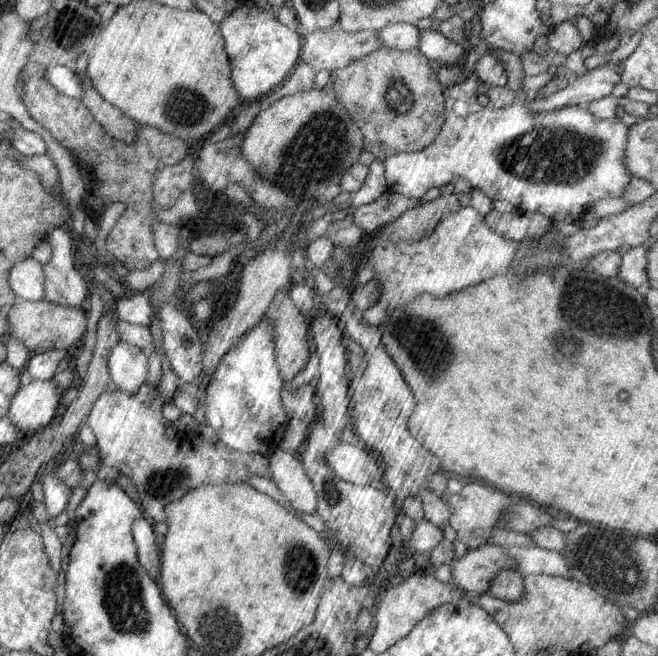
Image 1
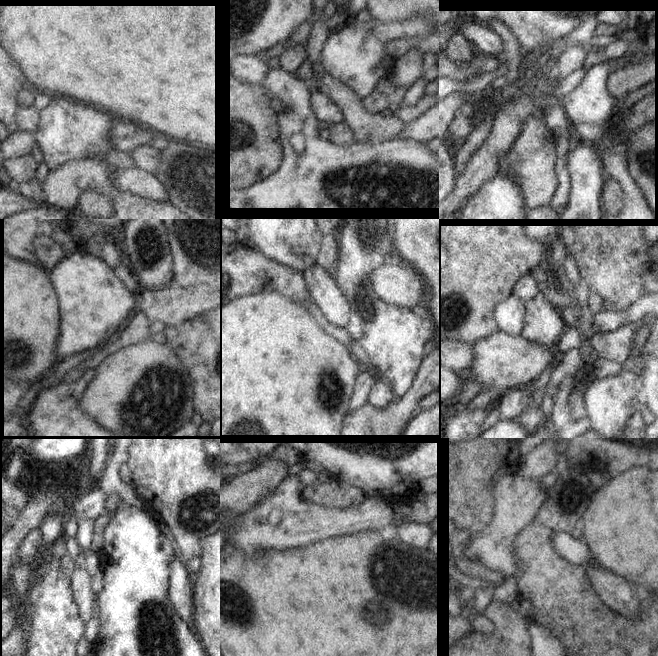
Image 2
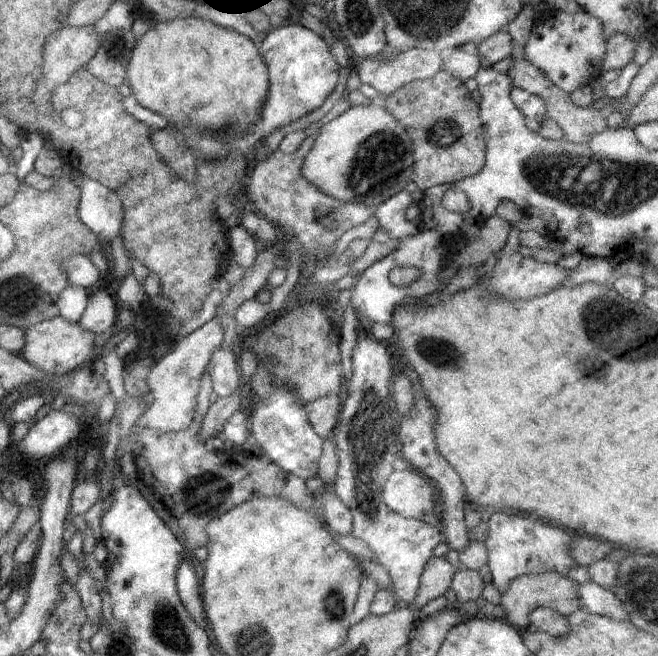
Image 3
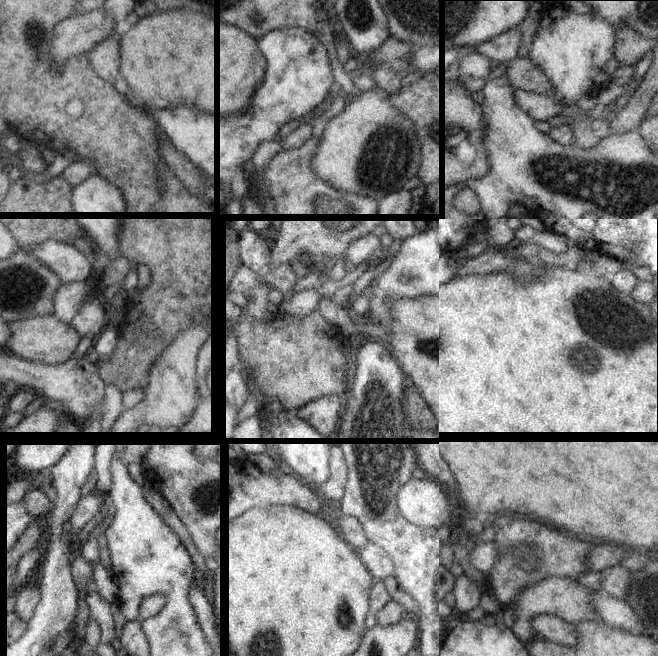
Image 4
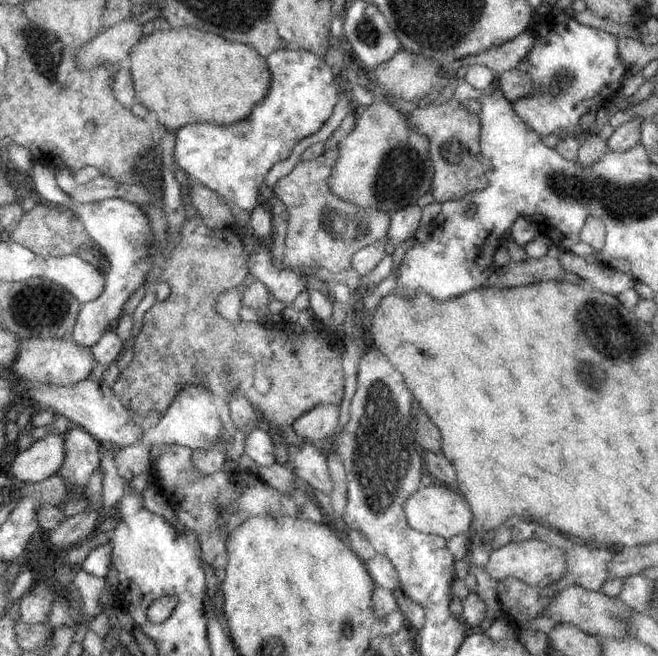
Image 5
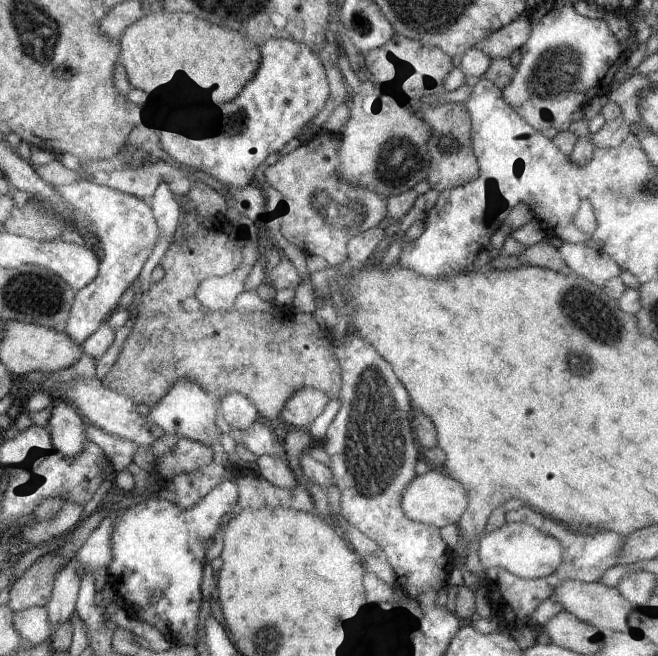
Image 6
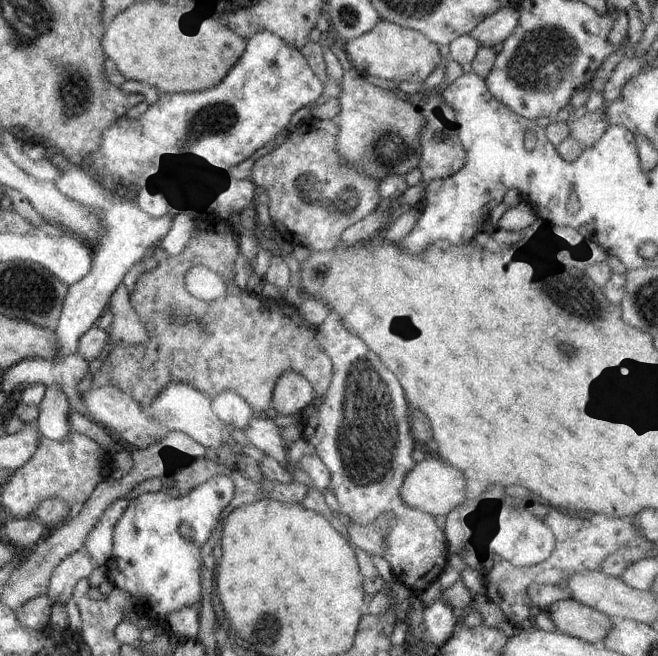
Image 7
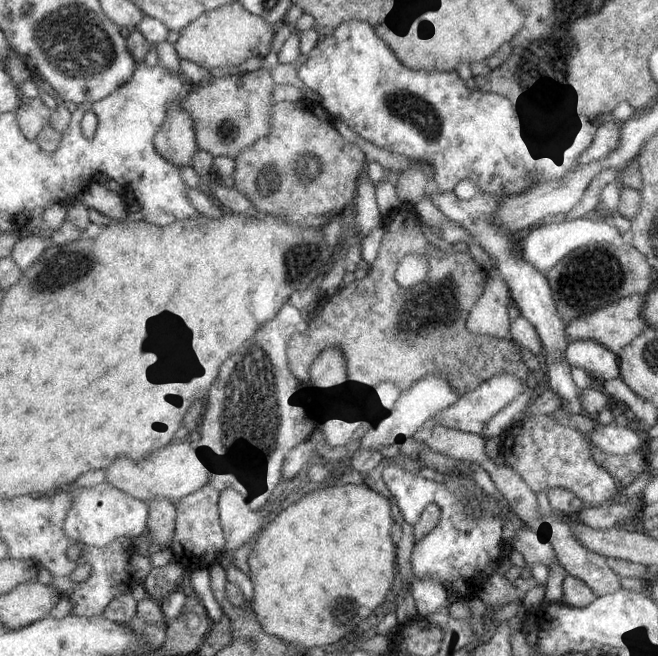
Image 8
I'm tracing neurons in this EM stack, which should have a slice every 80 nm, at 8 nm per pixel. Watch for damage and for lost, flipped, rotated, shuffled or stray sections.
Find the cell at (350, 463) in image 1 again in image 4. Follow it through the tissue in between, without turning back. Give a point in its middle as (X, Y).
(430, 504)

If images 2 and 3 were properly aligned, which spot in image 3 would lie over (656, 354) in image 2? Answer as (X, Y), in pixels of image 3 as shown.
(216, 334)

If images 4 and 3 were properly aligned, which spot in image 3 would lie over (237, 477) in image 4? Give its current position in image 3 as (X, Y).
(228, 471)

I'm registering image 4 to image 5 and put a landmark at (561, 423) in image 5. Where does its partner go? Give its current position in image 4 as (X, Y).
(551, 406)

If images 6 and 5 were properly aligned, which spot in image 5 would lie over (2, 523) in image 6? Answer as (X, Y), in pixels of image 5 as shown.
(12, 537)

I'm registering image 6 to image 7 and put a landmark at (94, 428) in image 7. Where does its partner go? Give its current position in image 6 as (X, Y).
(103, 434)

